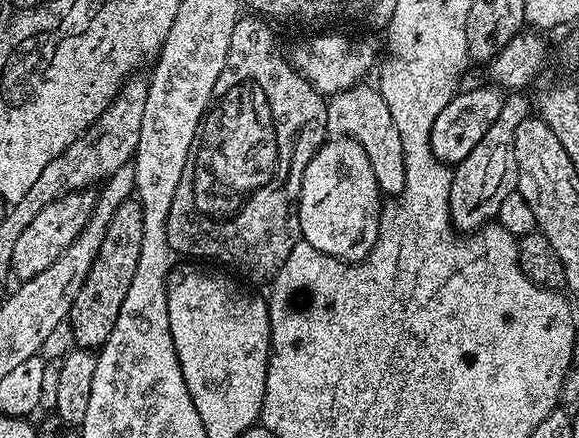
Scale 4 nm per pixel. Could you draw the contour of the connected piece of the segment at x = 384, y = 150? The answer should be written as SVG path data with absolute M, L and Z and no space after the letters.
M358 83L339 93L330 94L327 101L328 134L351 138L364 148L376 181L384 194L397 195L405 187L405 159L401 151L401 135L389 115L389 107L374 84Z

